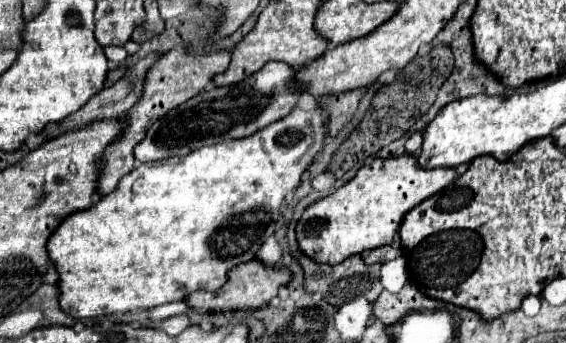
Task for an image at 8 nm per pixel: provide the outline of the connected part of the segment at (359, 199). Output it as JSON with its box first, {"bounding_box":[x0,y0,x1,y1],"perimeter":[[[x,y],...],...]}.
{"bounding_box":[296,155,456,265],"perimeter":[[[400,155],[392,159],[376,159],[372,165],[362,167],[354,179],[350,179],[346,185],[342,185],[332,195],[312,203],[296,223],[296,241],[302,255],[310,257],[316,263],[326,265],[338,265],[350,255],[360,255],[364,251],[372,251],[376,247],[382,247],[386,243],[392,243],[392,239],[398,235],[398,227],[402,221],[402,215],[410,211],[410,207],[416,207],[424,199],[432,197],[440,189],[448,187],[456,179],[454,169],[420,169],[416,163],[416,157]]]}

